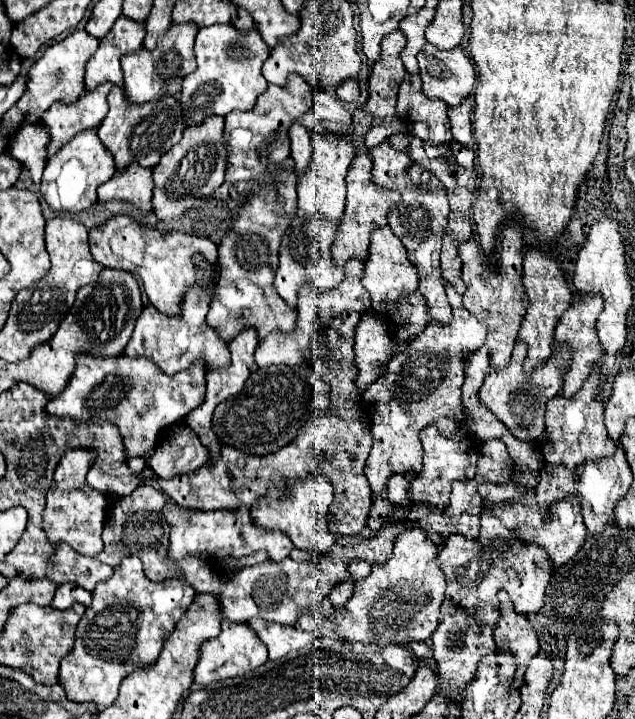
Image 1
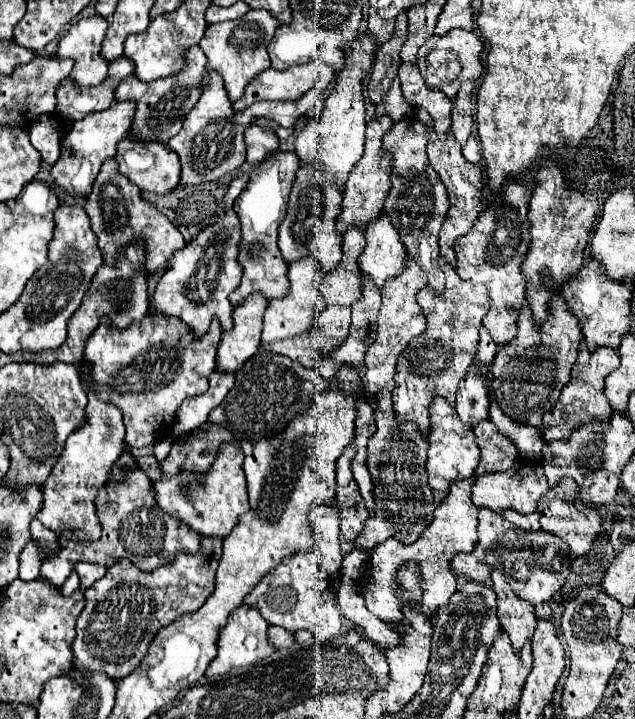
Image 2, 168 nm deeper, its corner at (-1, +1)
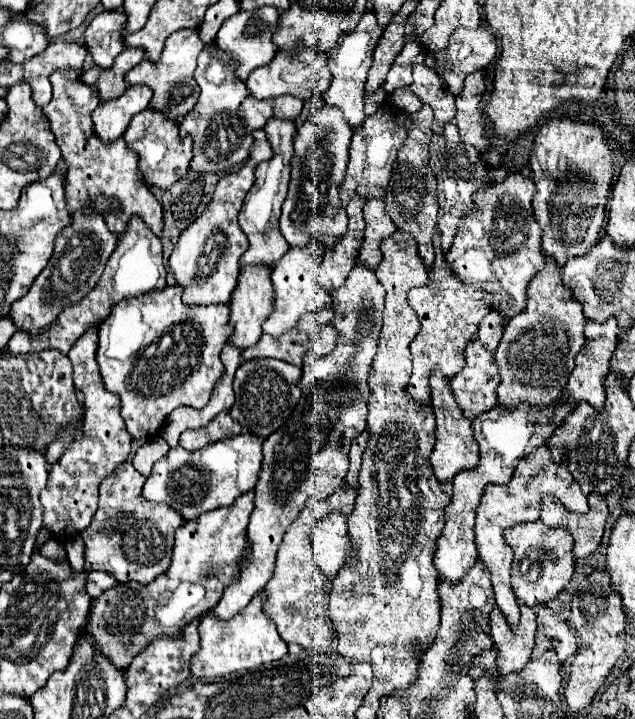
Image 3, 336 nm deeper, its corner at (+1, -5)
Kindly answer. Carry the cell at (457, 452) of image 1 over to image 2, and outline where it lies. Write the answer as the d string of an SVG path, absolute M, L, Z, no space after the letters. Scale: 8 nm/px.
M436 396L430 406L428 464L426 464L430 488L440 490L440 492L448 492L452 482L462 480L462 478L472 478L474 470L478 466L478 458L480 458L480 450L476 446L476 438L474 438L472 428L462 424L462 420L458 420L458 414L454 412L454 408L448 406L448 402L444 398Z

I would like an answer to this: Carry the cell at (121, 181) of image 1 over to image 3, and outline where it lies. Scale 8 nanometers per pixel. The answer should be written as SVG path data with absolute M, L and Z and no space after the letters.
M146 108L136 114L124 132L124 140L130 148L134 148L140 156L140 172L148 186L158 186L162 190L170 188L176 180L184 178L192 160L192 136L178 134L178 122L168 122L164 114L156 114L156 110Z

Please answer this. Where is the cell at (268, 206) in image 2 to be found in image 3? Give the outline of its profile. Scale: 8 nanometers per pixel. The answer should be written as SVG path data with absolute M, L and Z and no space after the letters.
M268 120L266 126L264 126L264 132L268 134L274 156L272 156L270 162L262 162L262 164L256 166L254 186L246 194L244 206L242 206L240 216L238 216L242 230L250 240L248 252L240 258L240 266L264 264L264 266L272 268L290 248L288 242L284 240L284 236L280 234L278 220L280 220L280 214L282 214L282 202L286 198L288 182L290 182L290 158L294 154L292 140L294 140L294 134L296 134L296 122L294 120Z

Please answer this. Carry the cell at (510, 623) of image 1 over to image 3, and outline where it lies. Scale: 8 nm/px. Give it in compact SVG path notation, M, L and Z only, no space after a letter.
M548 444L536 448L532 454L522 458L518 464L514 476L508 484L492 484L486 486L484 496L480 500L478 512L476 512L476 546L478 546L478 556L484 562L484 566L492 574L492 586L494 586L494 596L496 604L506 616L508 624L512 630L518 628L520 620L520 608L516 604L516 596L510 586L510 566L512 566L512 548L504 540L504 530L512 528L522 522L534 522L540 518L540 508L542 508L542 496L556 496L562 500L562 504L570 512L585 514L589 510L588 499L585 496L576 480L572 478L568 470L568 458L564 456L562 462L554 462L550 456Z

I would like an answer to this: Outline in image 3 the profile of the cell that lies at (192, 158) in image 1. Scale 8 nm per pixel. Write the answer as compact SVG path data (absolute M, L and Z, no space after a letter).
M206 44L198 56L198 68L194 80L200 86L196 106L180 122L180 134L194 136L194 158L190 168L196 172L228 172L234 166L244 164L252 148L252 132L264 128L268 118L298 118L304 100L296 96L280 96L270 100L258 100L248 94L248 88L236 78L236 66L216 58L212 54L216 46Z

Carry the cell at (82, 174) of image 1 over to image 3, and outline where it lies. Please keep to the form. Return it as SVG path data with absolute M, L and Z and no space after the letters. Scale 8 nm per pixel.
M130 86L120 98L114 98L112 102L100 102L92 114L96 136L104 144L120 138L128 128L132 116L148 108L150 98L152 92L148 86Z

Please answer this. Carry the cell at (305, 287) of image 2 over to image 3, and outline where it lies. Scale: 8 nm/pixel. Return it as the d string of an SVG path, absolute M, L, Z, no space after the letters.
M314 238L312 242L308 242L308 246L290 248L288 254L284 254L284 258L280 258L280 262L272 270L272 284L274 284L274 290L276 290L274 312L262 324L264 332L268 332L272 336L284 334L286 330L294 328L296 322L306 312L314 312L318 308L318 300L324 302L328 298L328 294L320 288L320 284L316 280L316 270L320 268L322 256L324 256L324 246L320 246L320 242L316 242L316 238Z

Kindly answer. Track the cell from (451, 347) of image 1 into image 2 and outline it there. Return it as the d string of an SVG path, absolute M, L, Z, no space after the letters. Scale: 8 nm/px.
M440 258L440 268L446 274L446 290L444 294L436 294L426 286L418 292L418 304L426 312L426 330L404 348L402 356L398 356L394 374L396 388L392 392L396 418L402 422L414 422L422 436L428 434L428 406L434 396L442 396L454 406L458 384L474 362L480 342L478 332L490 304L484 284L464 282L444 258Z

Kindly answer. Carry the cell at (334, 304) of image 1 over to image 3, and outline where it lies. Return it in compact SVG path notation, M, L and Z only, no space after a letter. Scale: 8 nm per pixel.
M352 198L348 204L348 230L336 242L332 250L324 252L324 260L318 272L318 282L324 290L340 288L356 264L356 256L364 238L364 218L362 218L364 198Z

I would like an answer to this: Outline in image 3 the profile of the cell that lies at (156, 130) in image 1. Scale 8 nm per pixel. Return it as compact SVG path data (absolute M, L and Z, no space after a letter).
M178 30L176 34L172 34L166 40L166 46L162 50L160 62L142 60L138 66L134 66L126 74L126 82L130 86L134 86L134 84L146 84L146 86L150 86L152 92L154 92L150 106L154 110L164 112L166 116L170 116L174 120L182 120L192 110L192 106L198 100L198 84L192 78L192 74L196 70L196 58L198 58L198 54L200 54L202 48L204 48L204 44L198 38L196 30Z

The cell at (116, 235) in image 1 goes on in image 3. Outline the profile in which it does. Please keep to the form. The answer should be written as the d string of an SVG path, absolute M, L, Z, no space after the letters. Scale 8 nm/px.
M56 70L56 74L52 74L52 98L48 106L42 108L42 112L50 118L52 132L56 134L56 142L68 166L68 172L66 172L68 210L70 212L84 210L84 206L92 202L92 208L104 214L108 228L126 228L128 218L138 214L144 222L148 222L146 226L152 226L152 232L160 236L162 234L162 206L154 198L150 186L144 186L144 178L140 178L140 170L136 170L140 158L136 158L136 154L132 154L132 150L124 146L122 136L120 140L112 142L112 146L104 146L100 140L96 140L96 136L92 134L92 112L94 112L94 102L98 102L100 98L96 98L96 90L92 90L92 86L84 86L84 82L80 82L80 74L82 70Z

